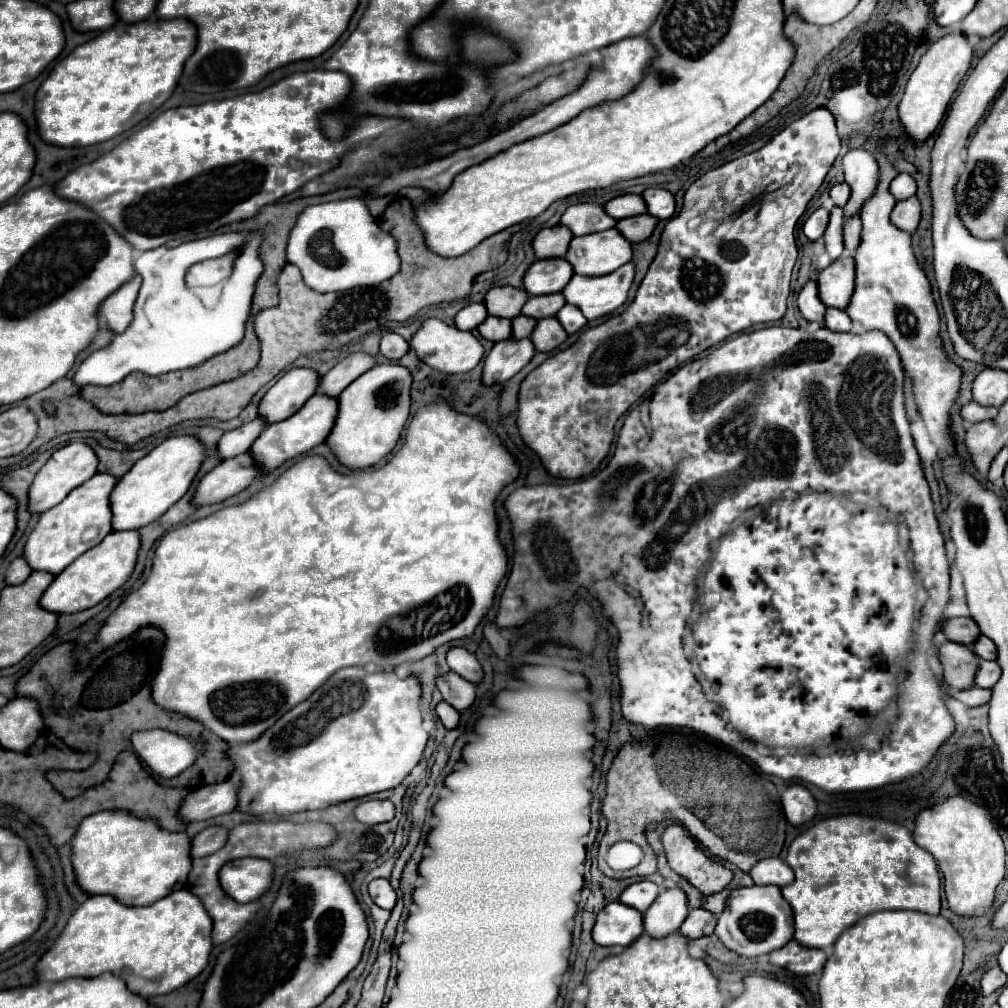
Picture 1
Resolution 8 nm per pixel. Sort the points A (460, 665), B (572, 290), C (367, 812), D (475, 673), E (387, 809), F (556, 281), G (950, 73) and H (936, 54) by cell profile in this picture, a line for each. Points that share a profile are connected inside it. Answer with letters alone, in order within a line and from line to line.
A D
B
C E
F
G H

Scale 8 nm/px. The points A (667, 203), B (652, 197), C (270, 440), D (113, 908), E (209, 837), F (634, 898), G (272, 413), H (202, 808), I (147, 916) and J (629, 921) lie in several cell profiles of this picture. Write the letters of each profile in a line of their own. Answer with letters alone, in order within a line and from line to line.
A B
C
D I
E
F
G
H
J

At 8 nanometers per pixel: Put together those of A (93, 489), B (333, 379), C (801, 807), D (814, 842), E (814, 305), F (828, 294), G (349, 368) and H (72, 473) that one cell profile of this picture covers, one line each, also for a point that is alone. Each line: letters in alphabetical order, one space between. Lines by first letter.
A
B G
C
D
E
F
H

